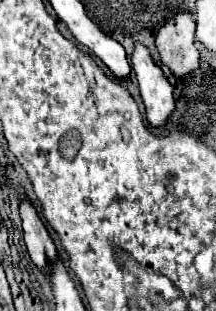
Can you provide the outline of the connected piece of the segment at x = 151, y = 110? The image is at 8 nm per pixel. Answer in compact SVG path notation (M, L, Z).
M141 43L135 45L131 65L137 73L139 93L145 103L145 117L149 125L155 129L165 127L169 115L175 111L173 87L169 85L163 71L153 63L149 51Z

